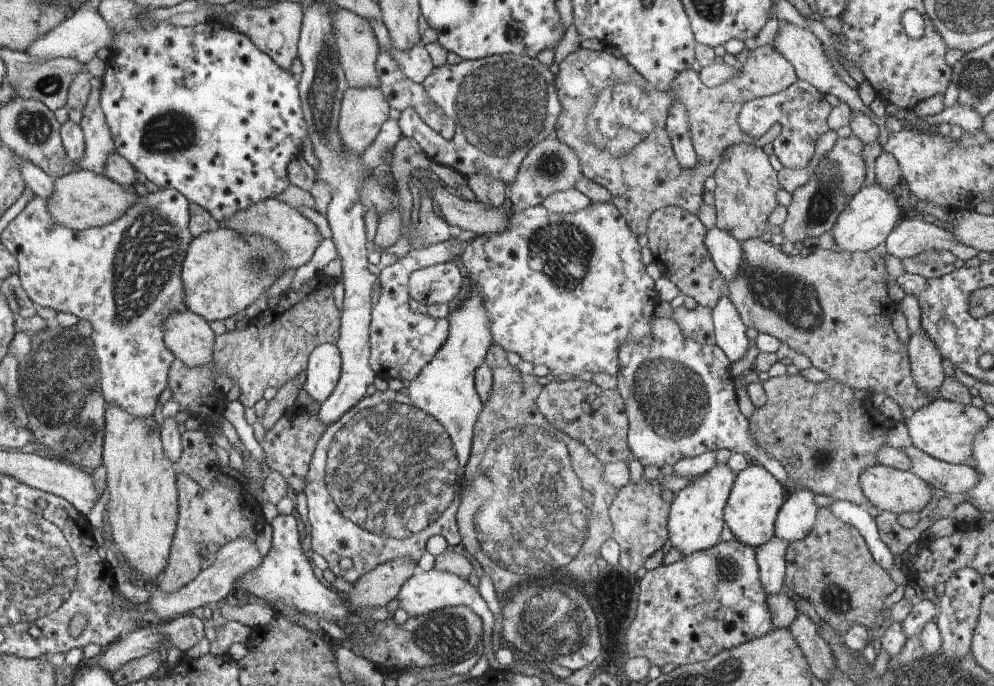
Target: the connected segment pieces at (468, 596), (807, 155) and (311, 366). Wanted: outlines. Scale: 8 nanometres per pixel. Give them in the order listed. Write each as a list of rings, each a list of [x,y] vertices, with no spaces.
[[[432,569],[430,571],[418,570],[416,573],[401,587],[399,595],[397,596],[398,606],[410,617],[428,614],[444,607],[455,607],[458,605],[469,606],[479,617],[483,620],[483,636],[490,636],[491,632],[496,631],[496,620],[493,611],[482,600],[478,589],[468,583],[467,578],[459,577],[454,573],[447,573]]]
[[[798,79],[792,86],[778,94],[760,97],[741,108],[741,129],[752,138],[764,136],[772,126],[780,126],[780,134],[773,140],[773,153],[784,167],[801,169],[812,160],[816,141],[828,128],[828,115],[832,110],[826,95],[804,79]]]
[[[322,343],[310,353],[304,388],[318,402],[328,399],[340,382],[340,351],[337,343]]]

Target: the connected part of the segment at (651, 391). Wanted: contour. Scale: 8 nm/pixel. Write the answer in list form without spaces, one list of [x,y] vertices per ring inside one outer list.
[[[654,317],[653,318],[653,331],[651,332],[653,336],[653,342],[650,345],[646,343],[635,343],[634,341],[628,341],[625,345],[621,346],[620,352],[620,367],[621,370],[618,371],[617,379],[617,390],[621,393],[621,396],[625,401],[625,411],[629,412],[630,419],[630,430],[628,434],[628,443],[632,450],[631,456],[635,458],[642,464],[644,468],[646,466],[656,466],[656,468],[664,468],[664,466],[674,466],[679,460],[688,457],[697,457],[709,452],[718,451],[721,448],[728,448],[732,453],[742,453],[742,454],[750,454],[756,462],[760,462],[760,464],[769,469],[771,473],[775,477],[778,477],[779,481],[782,481],[782,484],[786,483],[787,486],[792,486],[792,490],[798,489],[797,482],[794,482],[792,478],[790,478],[788,474],[788,470],[784,467],[784,465],[778,459],[770,456],[764,449],[758,446],[757,442],[753,439],[752,434],[748,434],[748,420],[742,416],[742,412],[740,412],[740,408],[738,408],[738,402],[736,402],[736,392],[734,392],[734,382],[732,382],[732,376],[730,376],[730,359],[726,356],[726,353],[717,345],[705,345],[700,344],[694,339],[687,339],[685,334],[682,334],[682,352],[680,352],[680,325],[677,320],[669,319],[665,317]]]

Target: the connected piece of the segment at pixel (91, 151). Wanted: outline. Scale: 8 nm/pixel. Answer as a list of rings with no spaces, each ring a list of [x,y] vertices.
[[[91,77],[91,91],[88,100],[92,100],[92,110],[86,108],[86,114],[92,114],[92,146],[86,146],[86,158],[92,160],[93,173],[105,176],[105,164],[109,156],[117,152],[109,124],[104,120],[104,113],[100,106],[102,78]]]

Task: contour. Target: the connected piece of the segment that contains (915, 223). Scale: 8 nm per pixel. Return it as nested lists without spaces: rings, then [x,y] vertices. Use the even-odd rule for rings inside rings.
[[[914,216],[913,218],[903,217],[894,227],[894,230],[888,235],[884,242],[886,252],[896,256],[901,261],[908,257],[916,256],[924,251],[950,251],[960,260],[969,260],[977,256],[978,251],[971,246],[962,244],[956,237],[953,230],[939,228],[934,223],[925,222],[922,217]]]

